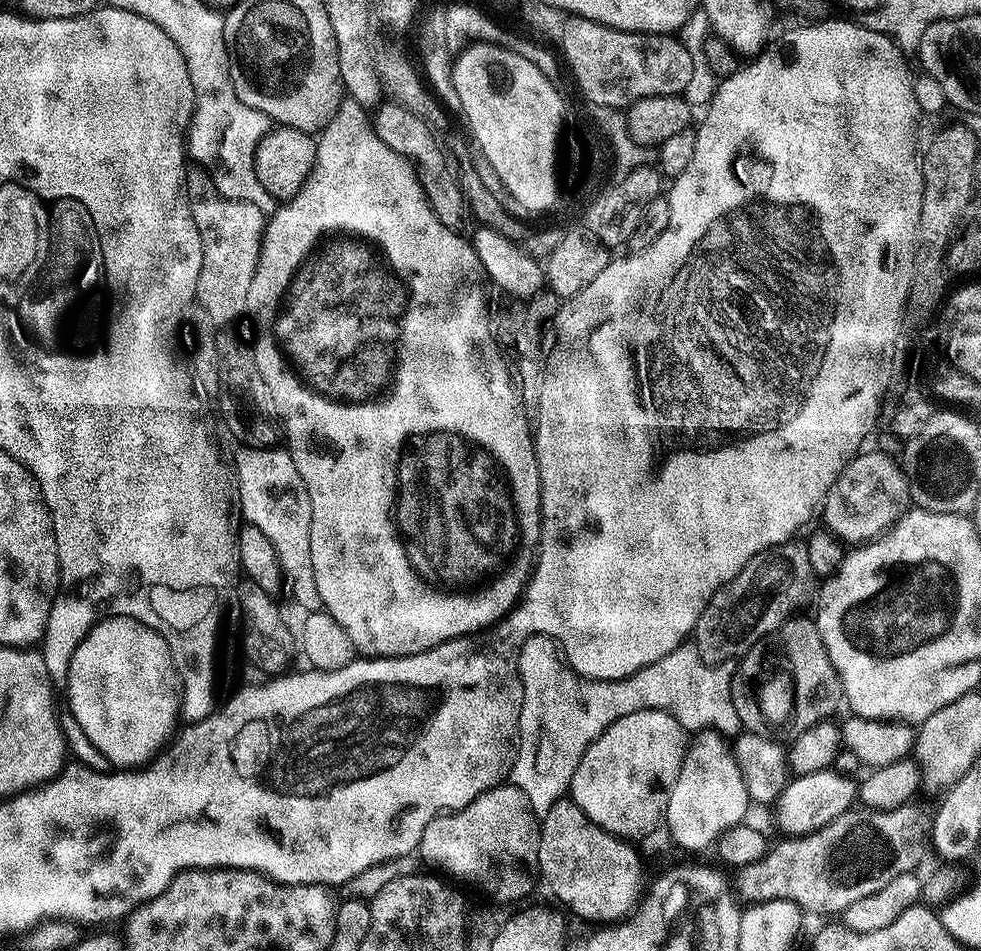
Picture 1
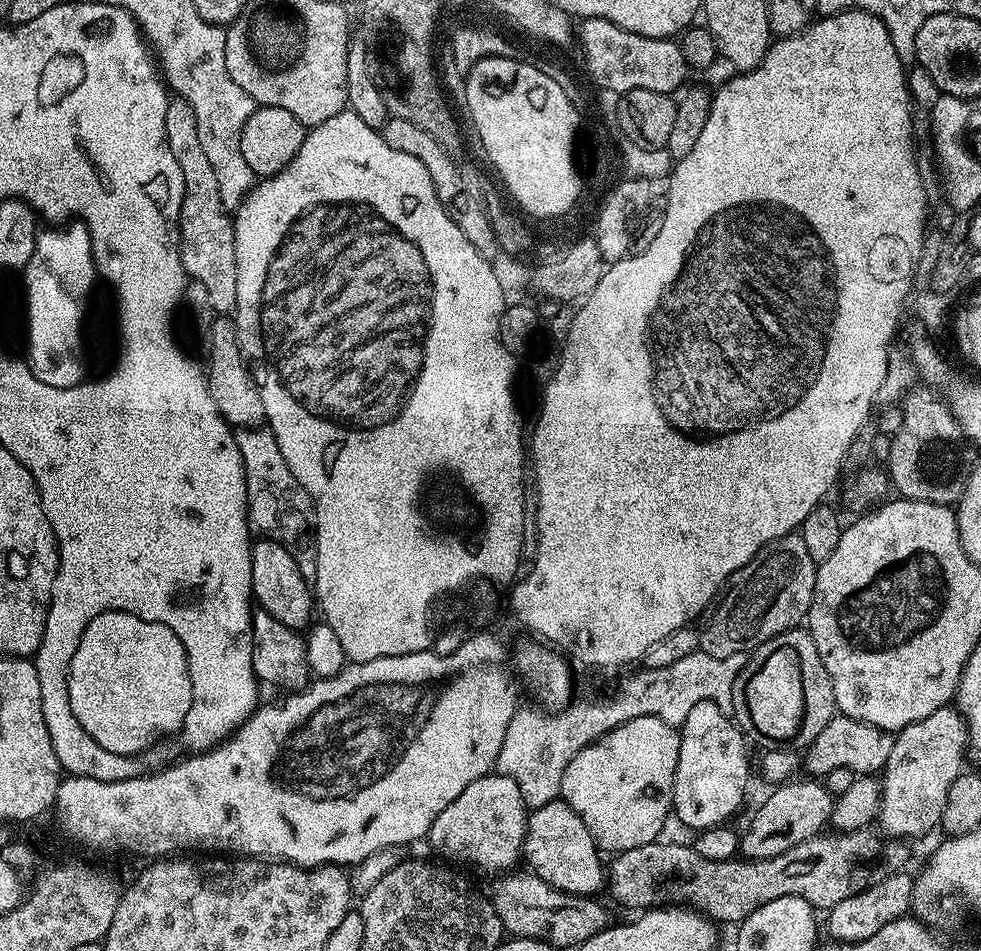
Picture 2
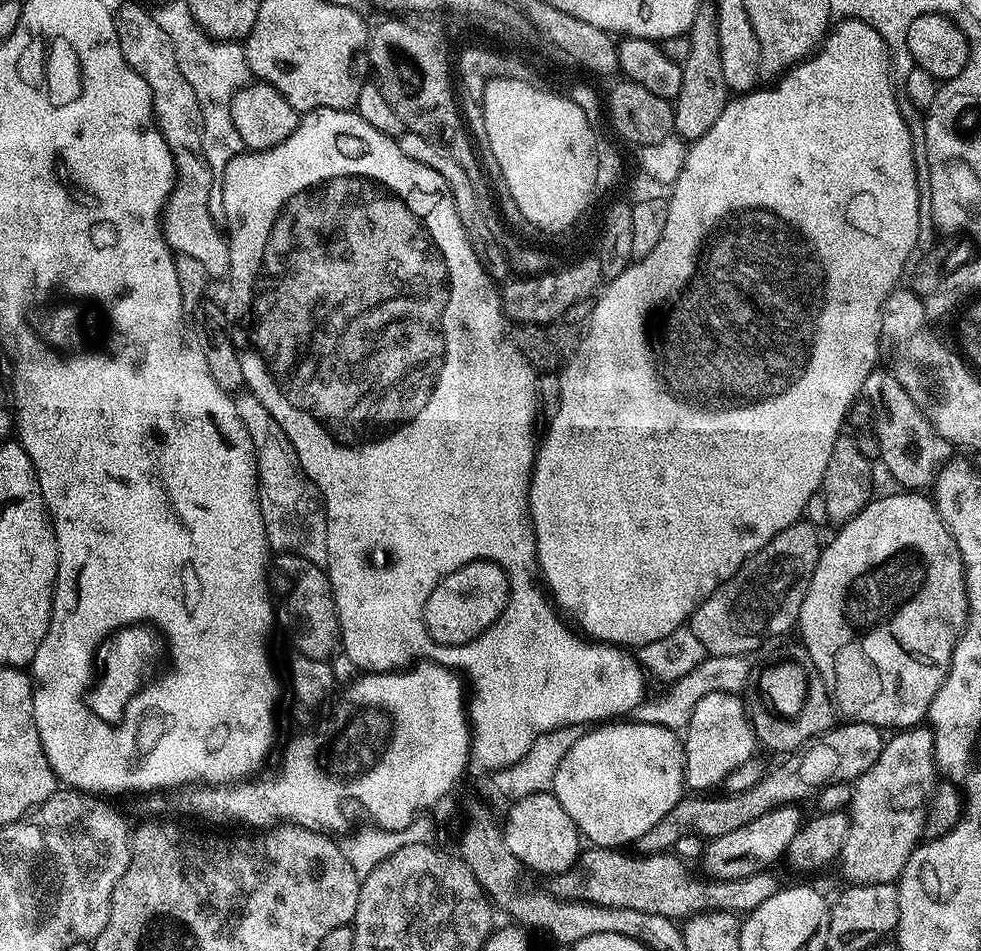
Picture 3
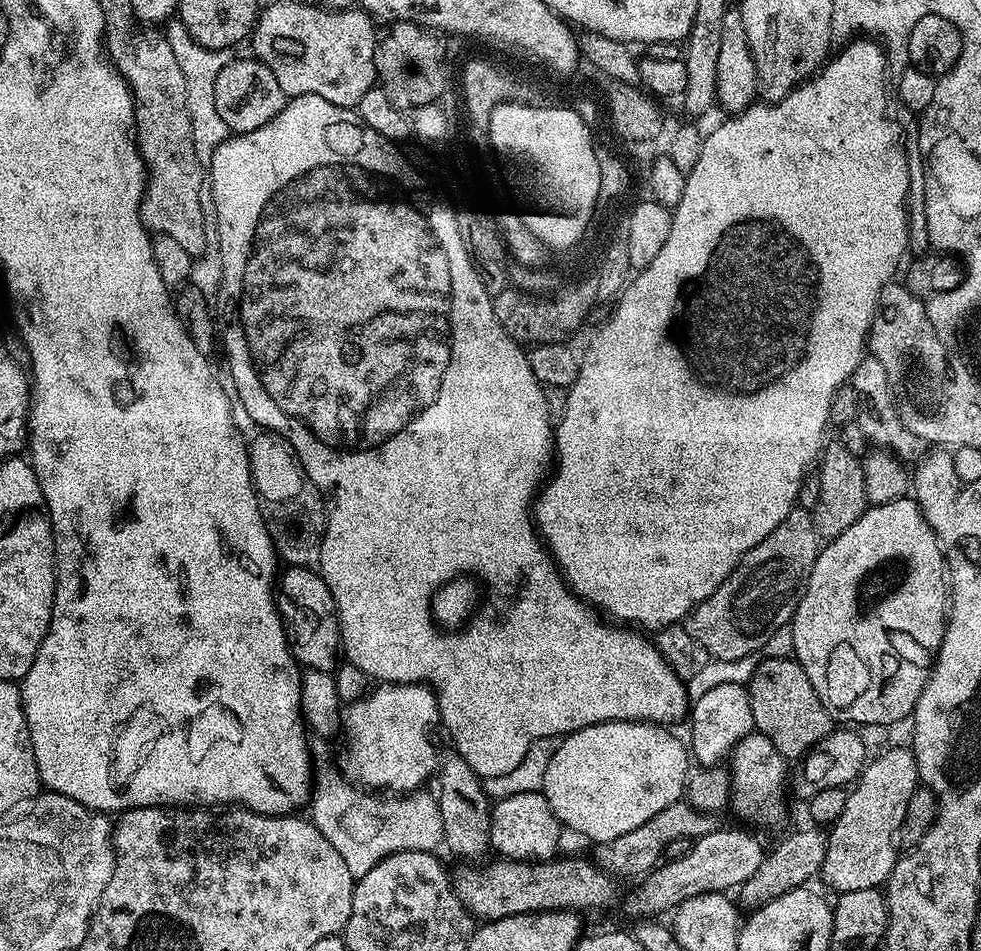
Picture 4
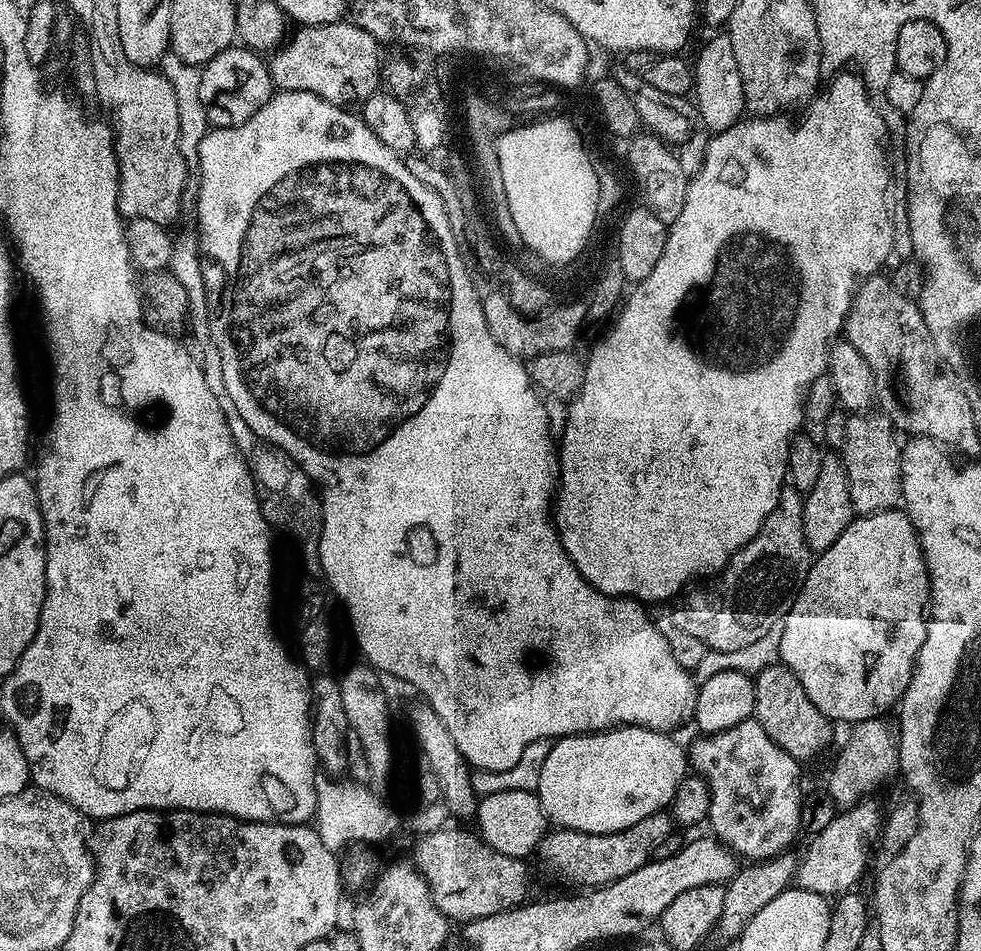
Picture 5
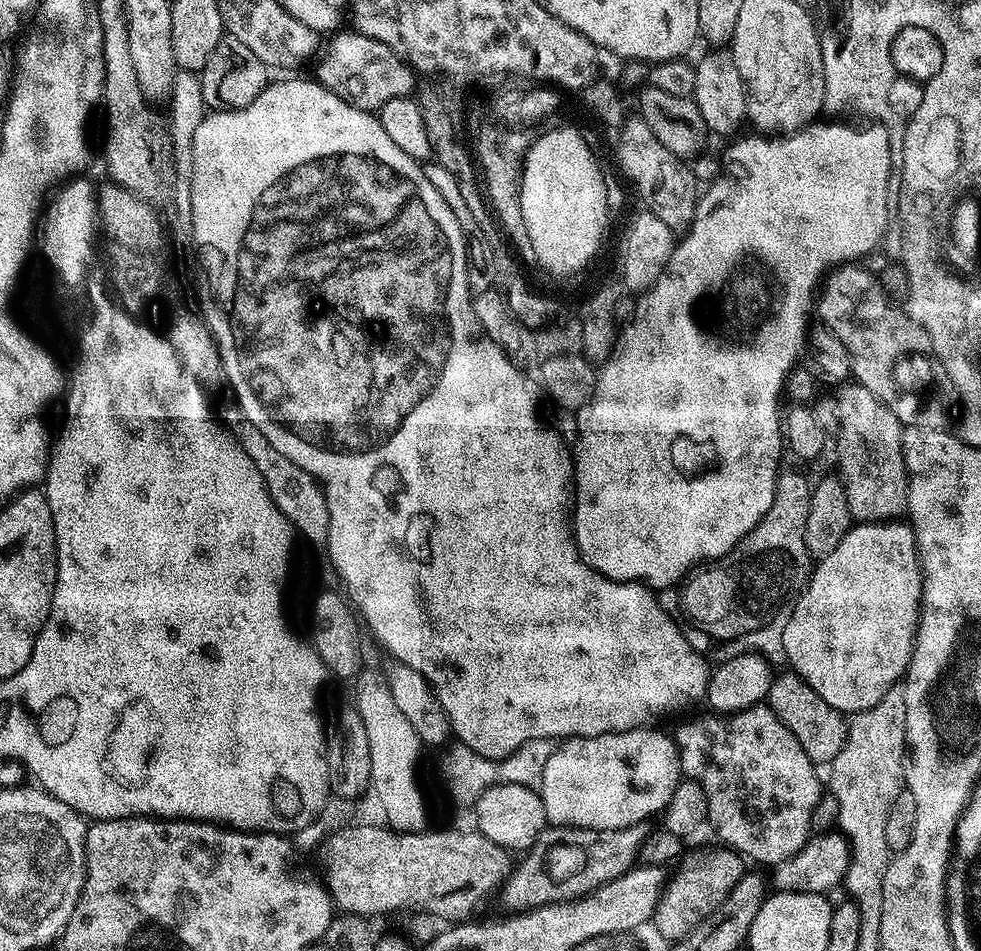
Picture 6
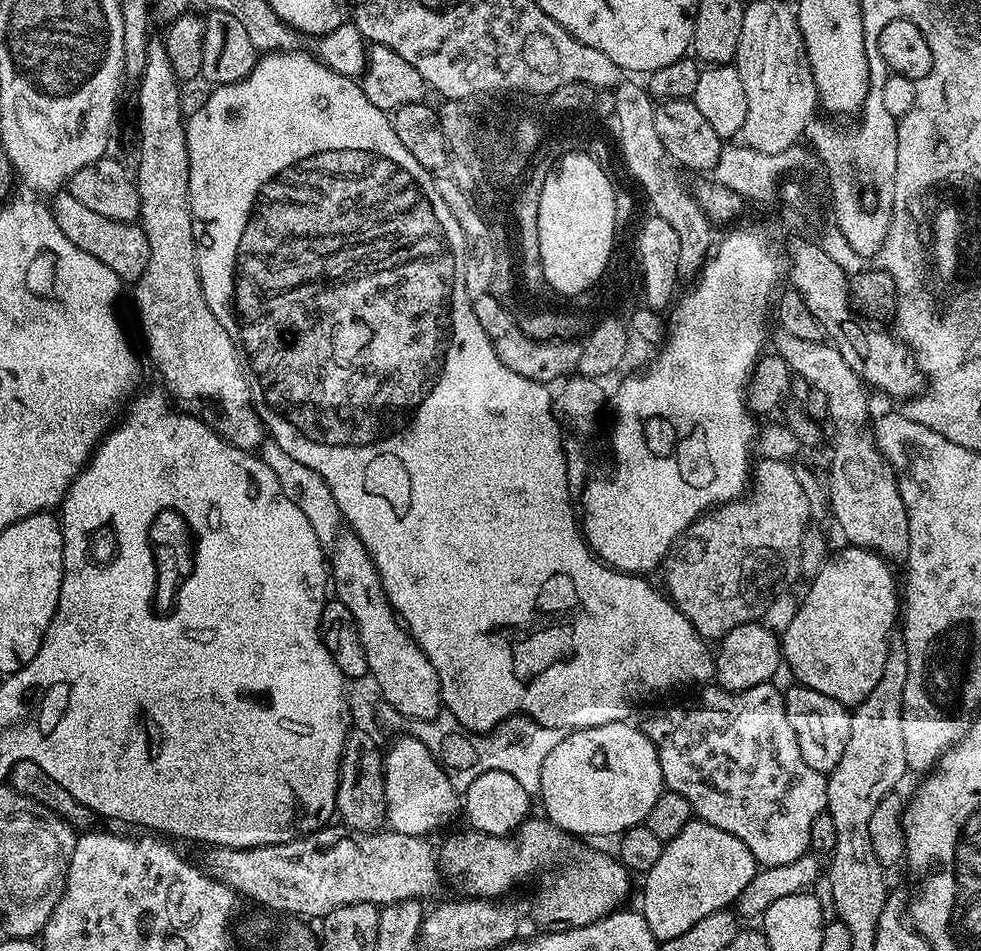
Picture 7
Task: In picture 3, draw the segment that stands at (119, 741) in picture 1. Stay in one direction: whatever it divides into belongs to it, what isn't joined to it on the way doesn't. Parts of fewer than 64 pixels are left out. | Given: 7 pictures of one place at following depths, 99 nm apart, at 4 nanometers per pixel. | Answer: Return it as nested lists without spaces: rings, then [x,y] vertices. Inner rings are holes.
[[[128,625],[108,636],[97,648],[98,673],[86,694],[86,704],[96,717],[109,725],[119,723],[140,686],[151,672],[160,652],[157,633],[145,625]]]

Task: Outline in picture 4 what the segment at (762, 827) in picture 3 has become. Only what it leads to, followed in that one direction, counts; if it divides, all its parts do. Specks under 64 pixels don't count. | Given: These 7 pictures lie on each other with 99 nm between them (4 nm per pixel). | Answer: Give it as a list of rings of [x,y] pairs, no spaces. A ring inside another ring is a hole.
[[[720,826],[716,831],[699,837],[685,856],[661,863],[637,883],[641,884],[628,896],[629,914],[636,916],[632,918],[656,918],[659,917],[659,912],[671,913],[686,898],[694,898],[707,892],[727,893],[728,888],[739,889],[746,878],[753,876],[762,866],[766,857],[766,847],[755,836],[757,833],[752,832]]]

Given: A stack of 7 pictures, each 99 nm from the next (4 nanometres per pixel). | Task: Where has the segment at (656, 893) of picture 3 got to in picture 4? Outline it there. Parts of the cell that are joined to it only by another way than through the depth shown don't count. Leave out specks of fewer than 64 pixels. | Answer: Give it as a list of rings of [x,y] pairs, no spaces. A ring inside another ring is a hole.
[[[496,858],[485,868],[464,868],[455,873],[456,897],[473,917],[481,921],[501,920],[523,912],[563,912],[580,908],[604,908],[616,896],[617,877],[588,860],[529,862]]]

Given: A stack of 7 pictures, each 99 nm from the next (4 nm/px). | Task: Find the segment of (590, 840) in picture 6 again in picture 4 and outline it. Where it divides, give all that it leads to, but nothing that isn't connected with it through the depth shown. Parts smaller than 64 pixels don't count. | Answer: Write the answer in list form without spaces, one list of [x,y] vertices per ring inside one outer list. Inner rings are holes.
[[[687,802],[671,804],[666,810],[654,814],[654,818],[650,818],[650,822],[642,822],[642,826],[638,826],[638,830],[630,830],[630,834],[622,834],[619,838],[599,845],[598,863],[600,867],[617,878],[623,878],[623,876],[643,877],[665,859],[664,851],[671,844],[676,844],[679,840],[692,842],[716,831],[718,827],[716,820],[717,817],[713,813],[700,812]]]

